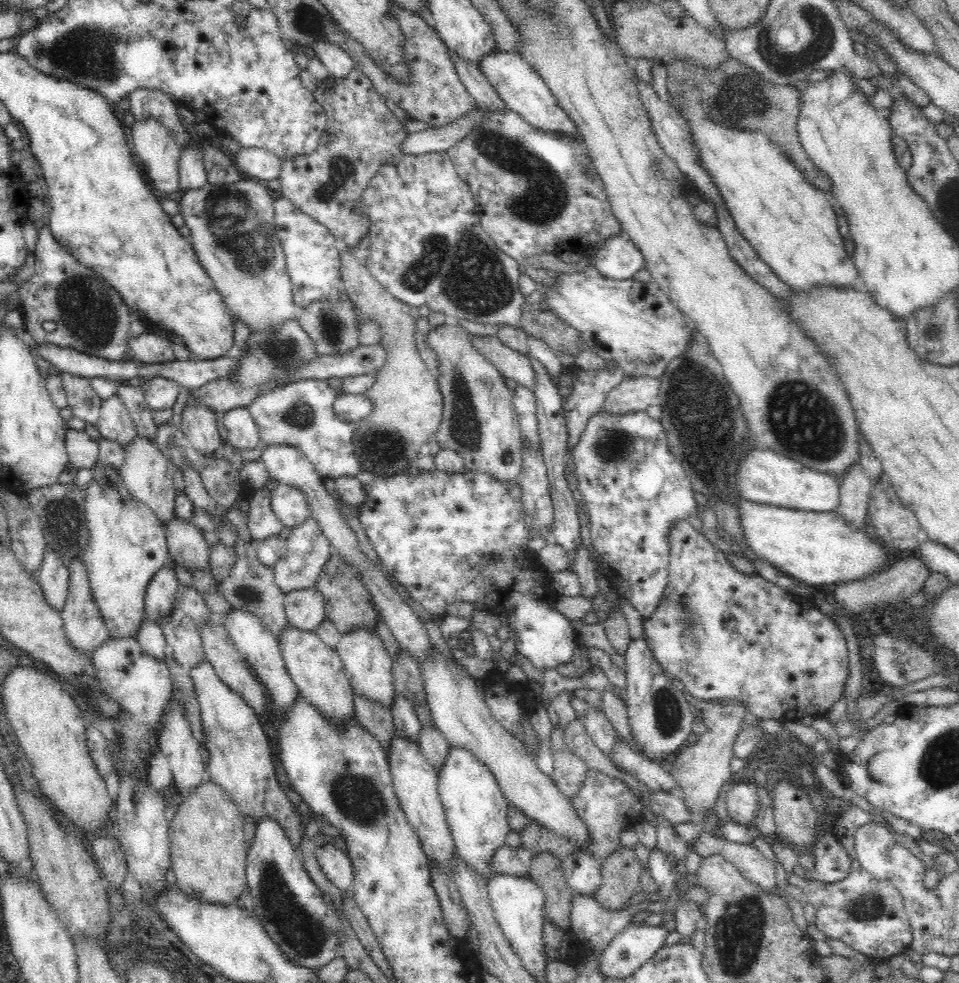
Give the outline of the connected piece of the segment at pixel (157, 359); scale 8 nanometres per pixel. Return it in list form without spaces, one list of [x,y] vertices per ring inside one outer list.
[[[144,333],[132,336],[127,342],[133,358],[140,363],[166,363],[175,360],[172,342],[164,335]]]

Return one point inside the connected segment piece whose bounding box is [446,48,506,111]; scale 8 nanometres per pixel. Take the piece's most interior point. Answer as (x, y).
(477, 85)

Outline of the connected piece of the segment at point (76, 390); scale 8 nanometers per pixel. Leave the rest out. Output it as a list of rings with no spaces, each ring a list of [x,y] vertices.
[[[59,372],[62,377],[68,406],[74,416],[85,421],[85,424],[98,428],[102,400],[94,392],[87,378],[77,377],[70,373]]]

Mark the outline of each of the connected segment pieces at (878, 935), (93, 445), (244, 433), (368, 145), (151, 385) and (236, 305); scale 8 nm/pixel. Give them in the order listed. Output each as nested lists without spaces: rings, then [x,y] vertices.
[[[852,804],[843,814],[834,816],[834,835],[851,858],[848,876],[834,883],[820,883],[811,879],[802,880],[792,872],[787,874],[786,880],[791,886],[800,888],[808,897],[809,905],[816,911],[816,928],[826,936],[842,941],[874,961],[886,962],[894,956],[905,955],[913,942],[913,930],[904,907],[904,899],[892,884],[877,880],[861,867],[855,849],[855,832],[860,826],[875,822],[889,827],[888,821]]]
[[[66,428],[65,448],[69,461],[78,469],[92,469],[99,458],[99,442],[94,442],[85,431]]]
[[[236,408],[222,414],[223,423],[228,431],[229,445],[242,450],[256,449],[261,441],[257,425],[252,419],[248,408]]]
[[[354,69],[346,78],[330,76],[320,81],[313,97],[327,116],[324,134],[318,148],[310,154],[282,159],[279,194],[297,210],[323,224],[339,244],[355,247],[370,228],[370,219],[361,212],[360,200],[381,166],[396,166],[405,155],[401,146],[407,133],[386,107],[385,97],[358,70]]]
[[[154,377],[141,386],[148,407],[152,410],[170,410],[177,403],[181,385],[169,378]]]
[[[244,177],[231,185],[213,185],[206,183],[197,189],[183,192],[180,200],[180,212],[185,224],[191,230],[191,243],[214,286],[220,291],[223,301],[233,316],[243,320],[250,330],[268,330],[284,320],[292,320],[299,315],[294,304],[292,281],[286,271],[286,261],[282,245],[276,237],[274,226],[273,200],[275,194],[259,182]]]

